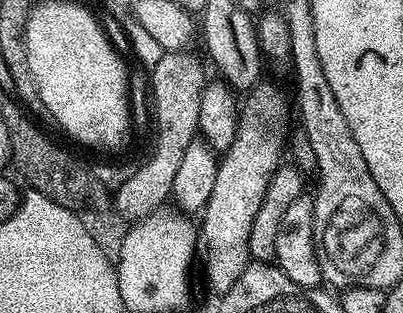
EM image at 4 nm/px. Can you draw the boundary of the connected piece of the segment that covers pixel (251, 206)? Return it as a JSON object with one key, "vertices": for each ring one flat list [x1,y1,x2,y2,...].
{"vertices":[[261,88,248,90,240,102,235,139,231,139,231,147,224,150,217,162,215,188,205,204,205,218,199,221,199,245,203,253,205,249,205,277,217,295,224,295,251,263,251,225,263,203,267,183,271,183,271,175,283,163,287,153,291,132,290,98,288,101,281,89]]}

